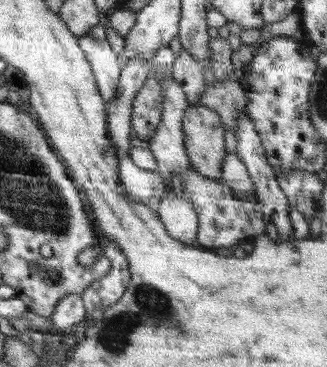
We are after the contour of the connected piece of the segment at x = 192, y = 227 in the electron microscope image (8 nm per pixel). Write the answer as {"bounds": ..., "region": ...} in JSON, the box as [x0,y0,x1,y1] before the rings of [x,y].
{"bounds":[158,196,198,244],"region":[[[162,196],[158,202],[158,218],[166,228],[166,234],[188,244],[196,242],[198,232],[198,216],[192,204],[178,196]]]}

